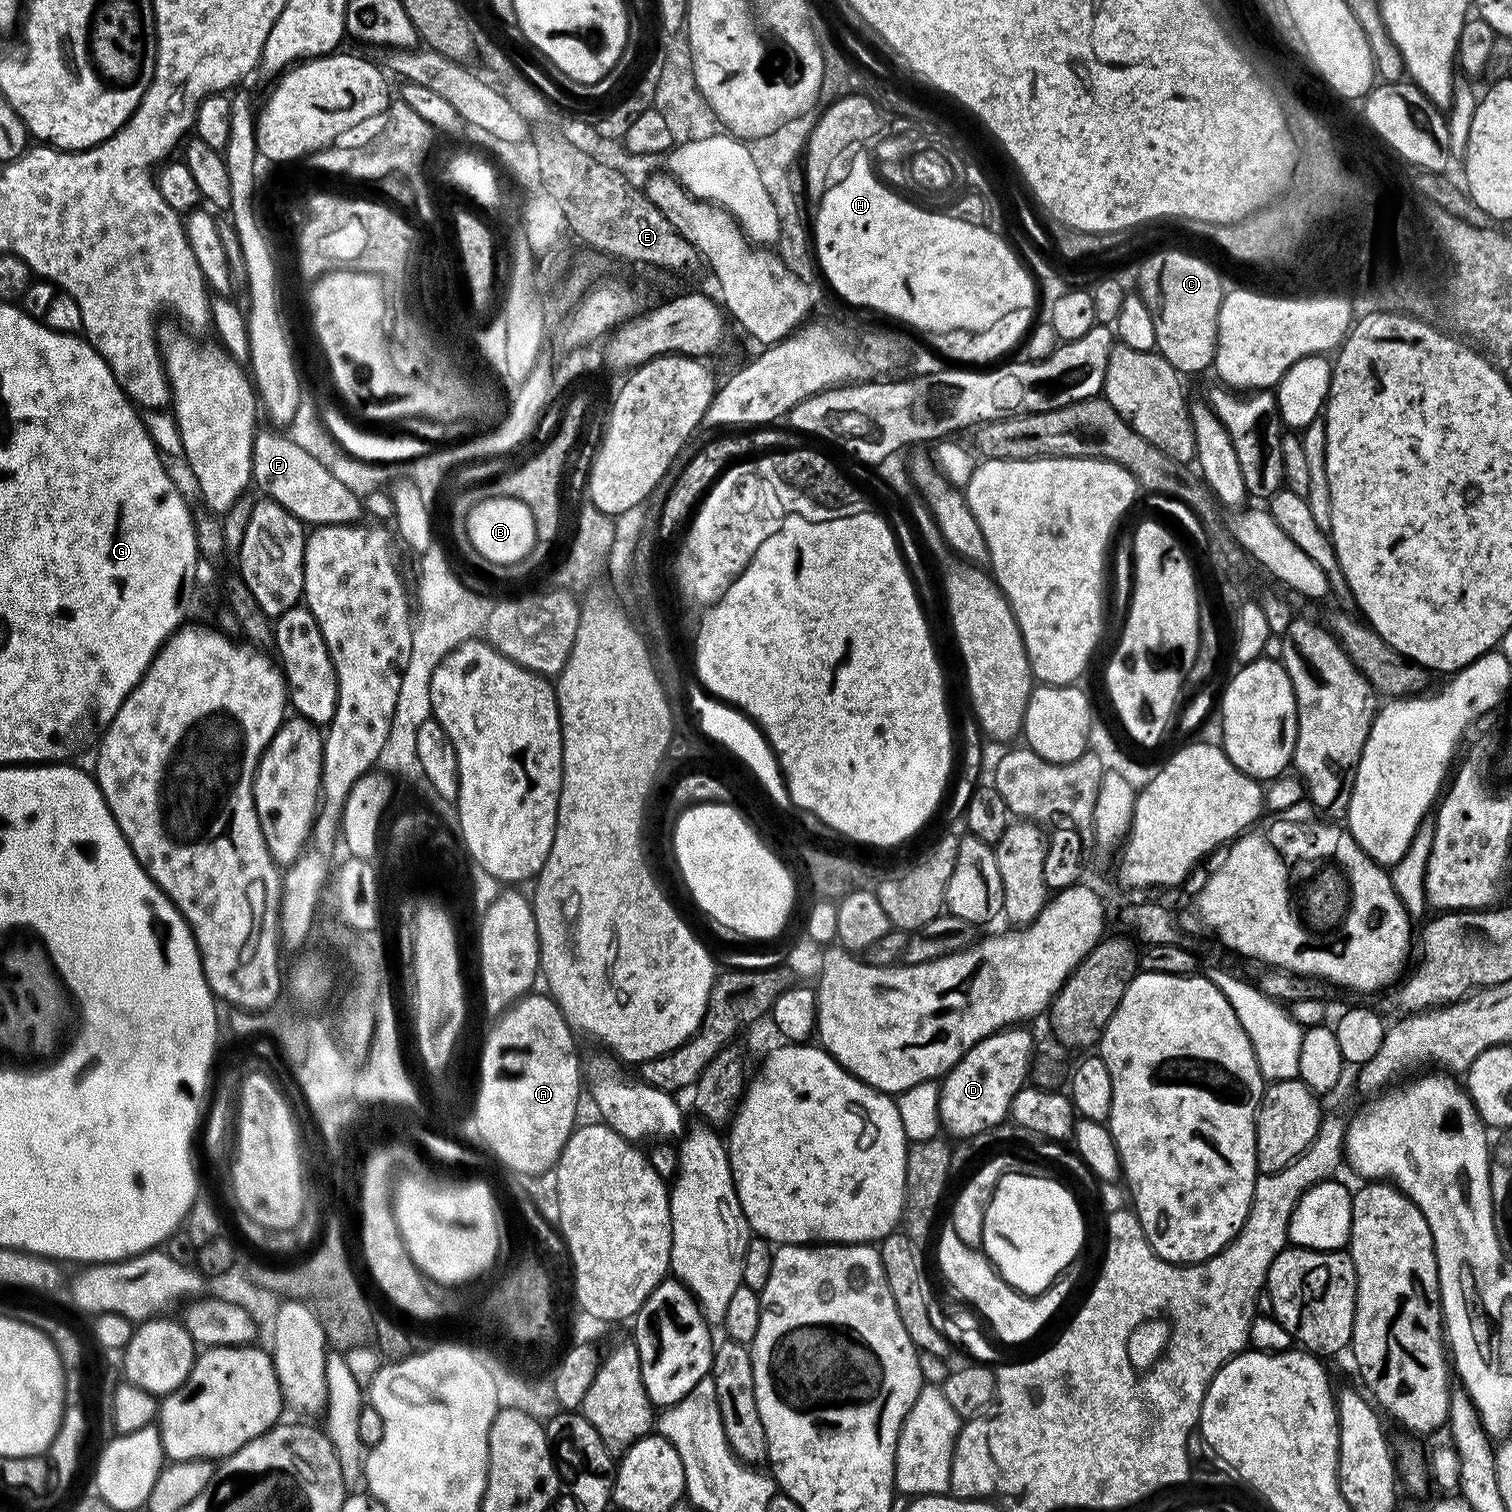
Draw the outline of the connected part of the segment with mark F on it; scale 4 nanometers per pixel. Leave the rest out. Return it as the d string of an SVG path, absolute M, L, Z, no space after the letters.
M264 430L257 431L256 437L254 438L254 444L252 446L252 484L255 487L260 487L265 497L269 500L273 500L274 502L278 502L278 506L282 506L290 513L294 518L298 518L300 523L305 526L319 526L321 524L356 524L359 521L359 516L365 515L365 507L362 503L362 500L355 496L354 492L349 489L349 487L345 487L345 485L341 482L338 482L337 478L334 478L334 474L331 473L329 465L325 463L321 457L316 456L314 454L308 454L306 450L302 450L302 448L296 445L291 436L285 434L280 430L272 430L276 432L264 432Z

